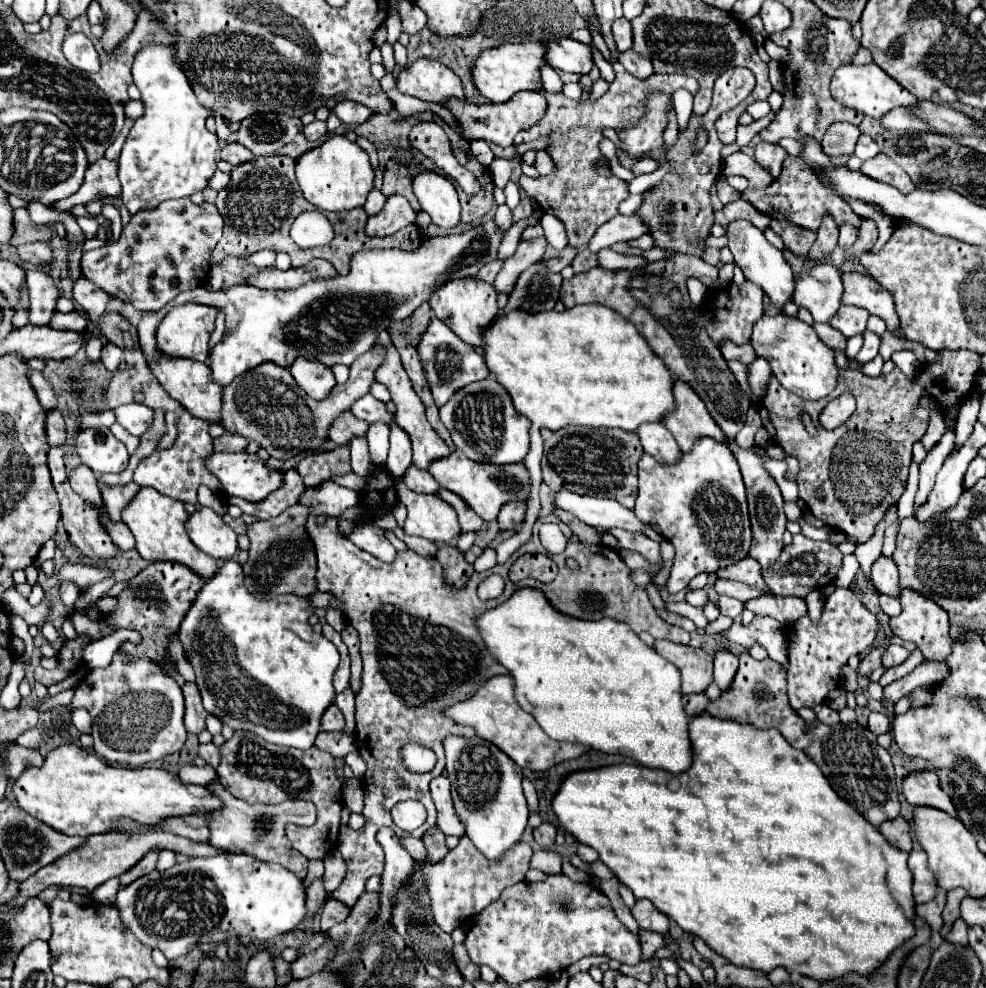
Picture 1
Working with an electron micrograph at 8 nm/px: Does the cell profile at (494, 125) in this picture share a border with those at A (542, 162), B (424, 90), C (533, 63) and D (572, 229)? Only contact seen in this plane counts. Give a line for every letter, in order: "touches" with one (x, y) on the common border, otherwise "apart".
A: apart
B: touches (458, 101)
C: touches (514, 94)
D: touches (537, 122)

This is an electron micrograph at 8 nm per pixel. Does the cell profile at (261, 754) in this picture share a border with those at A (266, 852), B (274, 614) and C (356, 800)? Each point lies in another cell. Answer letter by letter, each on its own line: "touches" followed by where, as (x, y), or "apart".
A: touches (277, 804)
B: touches (271, 742)
C: touches (342, 796)

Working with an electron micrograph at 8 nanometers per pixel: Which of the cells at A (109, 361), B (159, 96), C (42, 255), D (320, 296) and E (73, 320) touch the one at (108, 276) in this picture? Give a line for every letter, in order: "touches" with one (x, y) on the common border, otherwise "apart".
A: apart
B: touches (159, 204)
C: apart
D: touches (165, 306)
E: apart

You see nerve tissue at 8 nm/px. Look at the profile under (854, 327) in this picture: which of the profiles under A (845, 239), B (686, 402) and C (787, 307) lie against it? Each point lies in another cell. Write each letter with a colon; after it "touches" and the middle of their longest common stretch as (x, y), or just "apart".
A: apart
B: apart
C: apart

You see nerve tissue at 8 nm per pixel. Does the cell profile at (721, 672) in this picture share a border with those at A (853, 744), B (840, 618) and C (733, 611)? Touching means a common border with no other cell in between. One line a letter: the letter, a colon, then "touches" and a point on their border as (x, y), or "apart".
A: touches (734, 675)
B: apart
C: apart

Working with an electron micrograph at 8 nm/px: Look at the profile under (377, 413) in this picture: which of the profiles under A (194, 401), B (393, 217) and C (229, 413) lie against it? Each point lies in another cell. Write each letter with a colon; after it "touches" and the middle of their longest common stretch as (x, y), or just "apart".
A: apart
B: apart
C: touches (358, 399)

